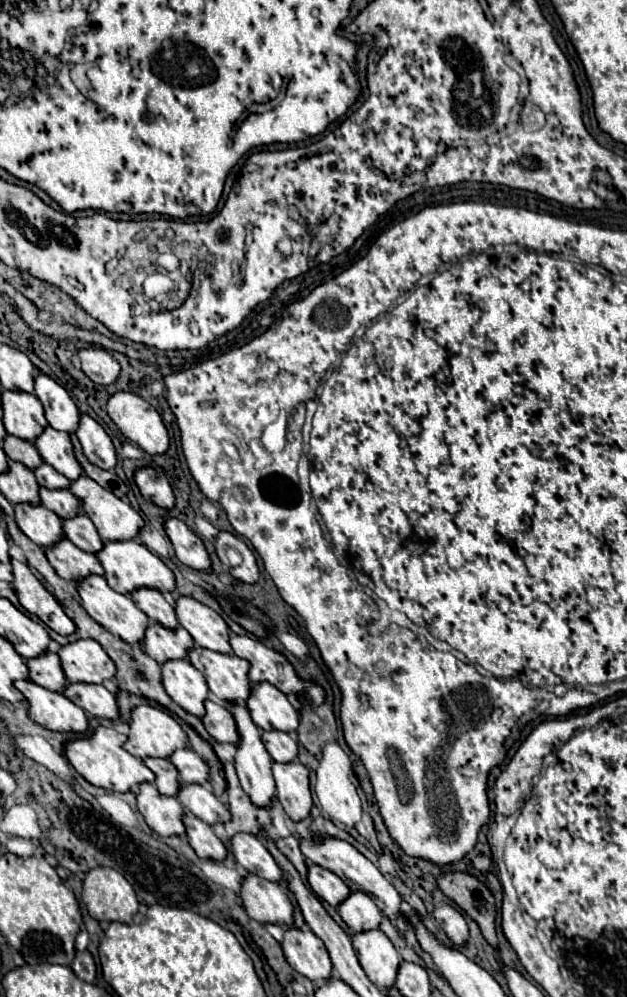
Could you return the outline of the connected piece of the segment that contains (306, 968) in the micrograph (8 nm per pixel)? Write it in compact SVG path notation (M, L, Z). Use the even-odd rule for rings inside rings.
M287 929L281 947L289 965L307 979L327 981L333 977L333 963L329 959L329 953L315 933Z

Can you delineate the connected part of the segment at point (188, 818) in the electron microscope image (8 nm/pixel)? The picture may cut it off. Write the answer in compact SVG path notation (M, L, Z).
M187 813L183 817L183 825L187 829L185 837L187 837L189 845L195 849L195 853L201 859L223 861L227 857L225 845L219 841L219 837L213 833L213 829L207 823L197 819L193 813Z

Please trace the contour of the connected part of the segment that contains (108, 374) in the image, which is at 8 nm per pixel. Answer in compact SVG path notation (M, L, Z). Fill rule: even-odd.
M89 347L89 349L81 349L77 353L77 357L81 359L81 369L83 373L99 385L111 385L119 373L121 373L121 365L101 347Z

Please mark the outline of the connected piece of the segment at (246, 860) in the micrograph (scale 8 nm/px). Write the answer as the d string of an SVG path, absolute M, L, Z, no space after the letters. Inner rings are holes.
M237 833L231 839L231 849L235 855L235 861L243 865L249 873L255 873L261 879L267 881L281 881L283 869L277 865L265 843L249 833Z

